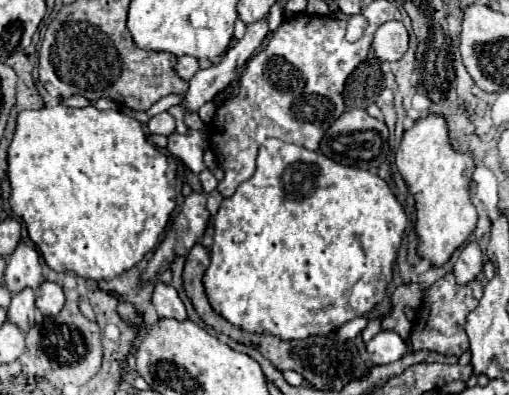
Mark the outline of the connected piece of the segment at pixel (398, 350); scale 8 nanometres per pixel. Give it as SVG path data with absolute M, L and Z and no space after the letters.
M381 330L367 344L367 352L369 352L369 360L373 364L383 366L383 364L391 364L391 362L397 362L403 356L407 356L409 354L409 346L407 346L407 342L399 334Z

